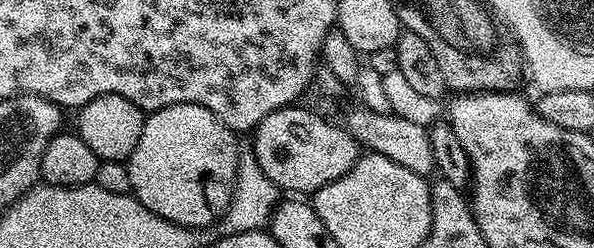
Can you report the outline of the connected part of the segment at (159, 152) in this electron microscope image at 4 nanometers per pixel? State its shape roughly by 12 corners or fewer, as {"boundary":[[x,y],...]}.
{"boundary":[[200,105],[144,120],[125,164],[153,215],[204,231],[231,205],[241,148]]}

